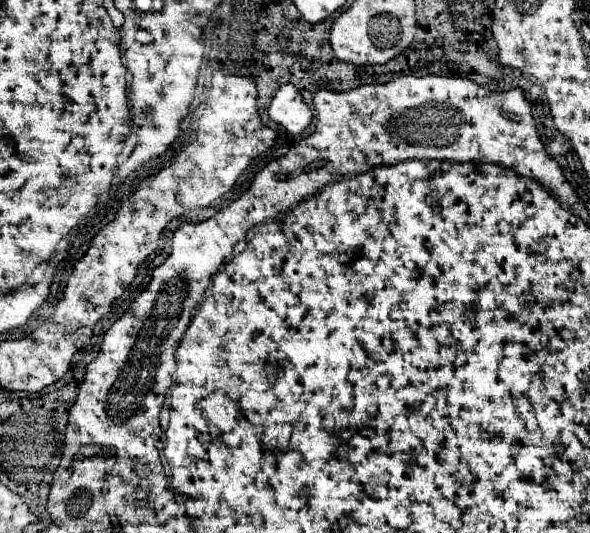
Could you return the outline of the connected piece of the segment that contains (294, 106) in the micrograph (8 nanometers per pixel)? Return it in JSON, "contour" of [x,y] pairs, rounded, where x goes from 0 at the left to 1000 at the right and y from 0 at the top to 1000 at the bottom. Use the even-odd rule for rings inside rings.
{"contour":[[[478,159],[458,193],[458,223],[488,250],[505,253],[529,231],[529,205],[515,193],[498,159]]]}

